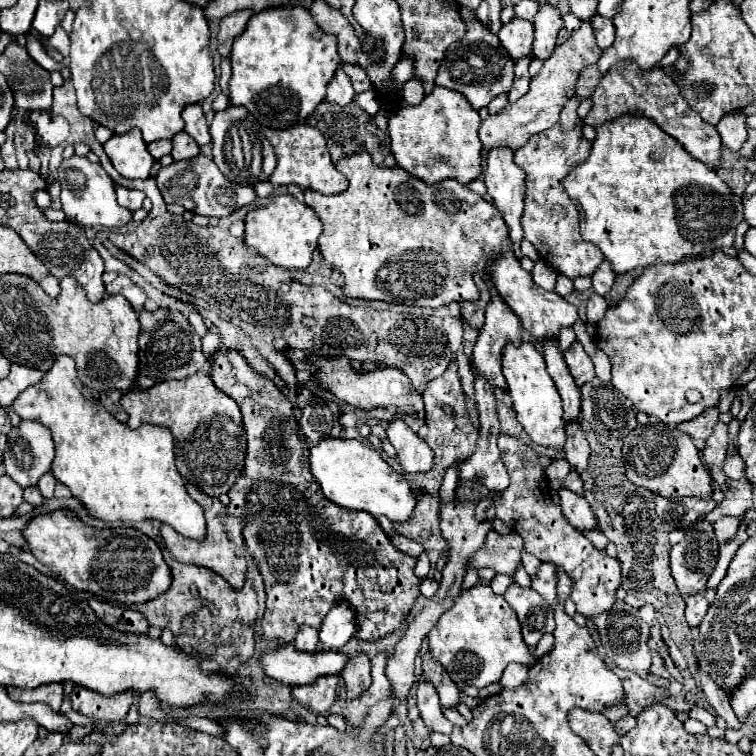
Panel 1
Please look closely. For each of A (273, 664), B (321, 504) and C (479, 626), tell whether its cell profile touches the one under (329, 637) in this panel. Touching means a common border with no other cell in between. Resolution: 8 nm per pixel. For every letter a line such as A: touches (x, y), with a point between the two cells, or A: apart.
A: touches (329, 649)
B: touches (348, 606)
C: apart

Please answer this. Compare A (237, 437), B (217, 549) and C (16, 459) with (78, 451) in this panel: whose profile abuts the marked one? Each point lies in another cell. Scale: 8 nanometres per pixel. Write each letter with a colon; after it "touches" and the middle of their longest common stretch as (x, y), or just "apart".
A: touches (173, 443)
B: touches (203, 515)
C: touches (50, 434)

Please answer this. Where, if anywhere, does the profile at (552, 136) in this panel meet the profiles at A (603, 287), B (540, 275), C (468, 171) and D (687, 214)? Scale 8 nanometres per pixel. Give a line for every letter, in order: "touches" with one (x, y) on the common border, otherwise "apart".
A: touches (597, 266)
B: touches (549, 266)
C: apart
D: touches (577, 207)

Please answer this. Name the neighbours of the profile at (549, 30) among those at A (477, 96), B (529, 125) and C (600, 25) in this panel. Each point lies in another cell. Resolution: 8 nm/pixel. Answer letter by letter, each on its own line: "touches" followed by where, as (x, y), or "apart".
A: apart
B: touches (552, 52)
C: apart

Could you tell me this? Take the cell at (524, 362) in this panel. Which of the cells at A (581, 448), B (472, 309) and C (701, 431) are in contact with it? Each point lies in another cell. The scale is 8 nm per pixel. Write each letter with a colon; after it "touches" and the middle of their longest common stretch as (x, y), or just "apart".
A: touches (565, 436)
B: apart
C: apart

